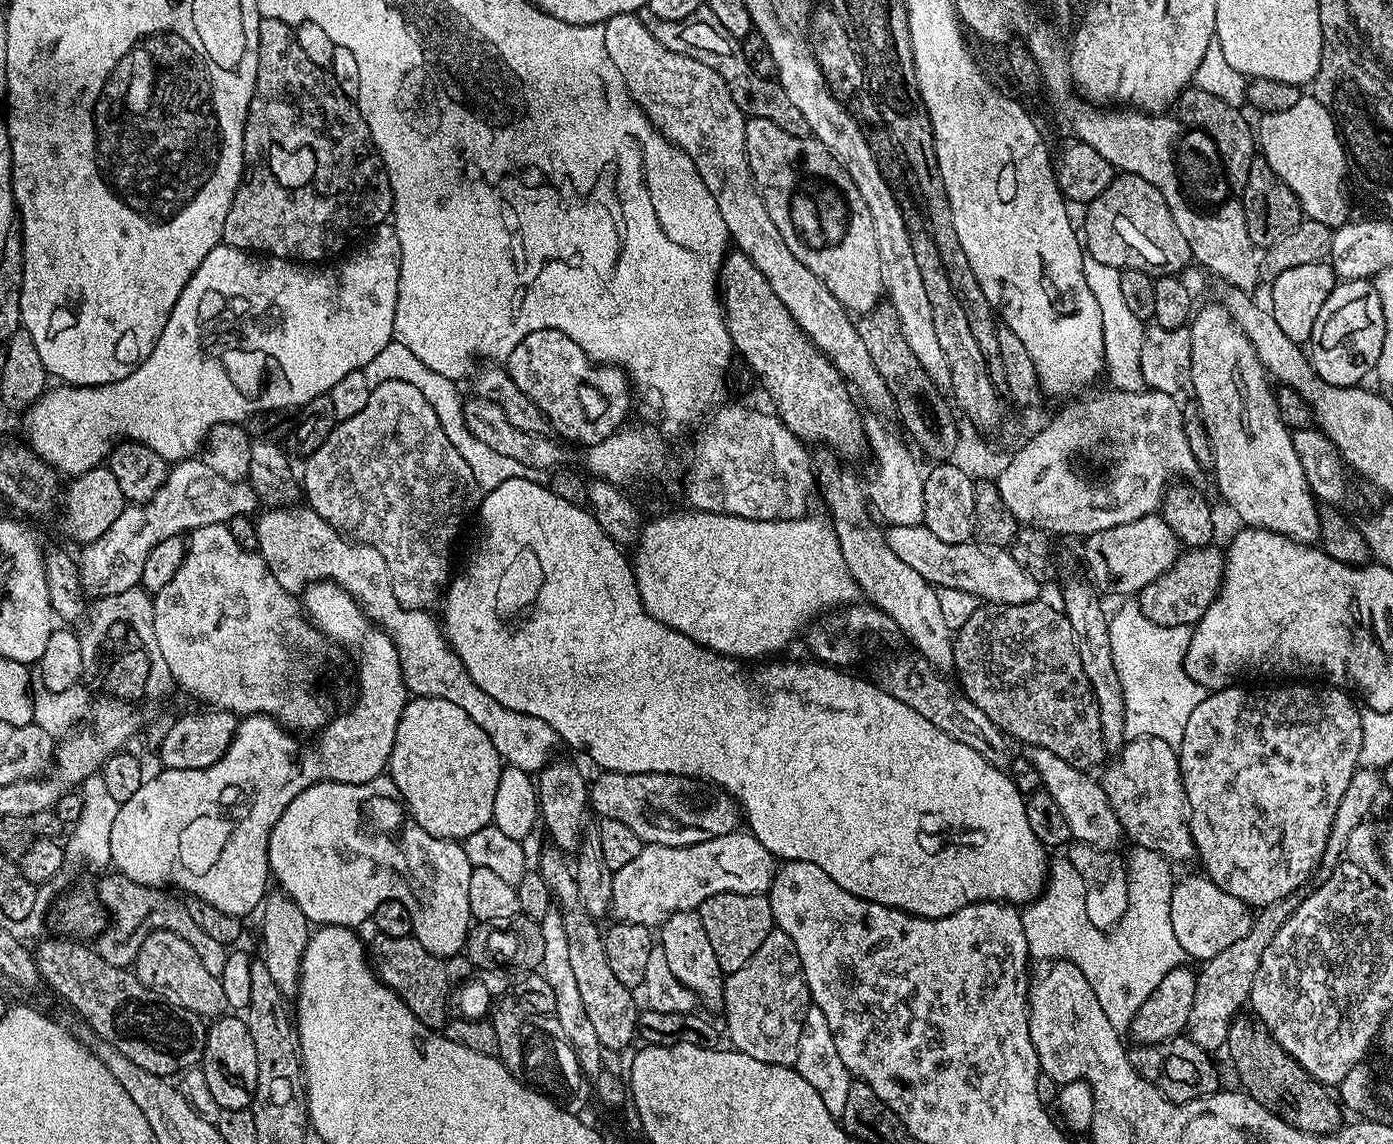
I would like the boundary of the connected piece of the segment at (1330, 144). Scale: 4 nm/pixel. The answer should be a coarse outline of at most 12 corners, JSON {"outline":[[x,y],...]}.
{"outline":[[1302,94],[1263,113],[1261,155],[1333,230],[1351,217],[1347,152]]}

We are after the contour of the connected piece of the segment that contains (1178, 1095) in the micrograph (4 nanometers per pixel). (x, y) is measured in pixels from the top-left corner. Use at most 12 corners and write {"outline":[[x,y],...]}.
{"outline":[[1177,1038],[1131,1049],[1173,1104],[1218,1091],[1213,1057]]}

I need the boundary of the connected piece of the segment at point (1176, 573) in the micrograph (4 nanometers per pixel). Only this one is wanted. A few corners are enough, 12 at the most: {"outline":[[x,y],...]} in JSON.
{"outline":[[1188,548],[1138,593],[1158,626],[1194,626],[1224,582],[1224,552]]}

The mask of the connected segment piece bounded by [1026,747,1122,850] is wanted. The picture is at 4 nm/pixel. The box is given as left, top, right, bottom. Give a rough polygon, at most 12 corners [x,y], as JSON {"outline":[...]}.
{"outline":[[1029,747],[1072,840],[1112,850],[1122,829],[1099,779]]}

